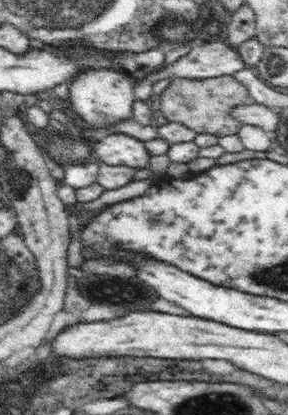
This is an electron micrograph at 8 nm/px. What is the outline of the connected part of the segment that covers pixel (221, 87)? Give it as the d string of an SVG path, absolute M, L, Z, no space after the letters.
M225 75L211 80L173 76L169 78L169 83L160 94L158 114L162 114L168 122L181 123L198 134L214 134L218 137L238 134L237 127L241 123L229 112L236 106L254 102L247 88L243 86L243 83L235 80L234 75Z

